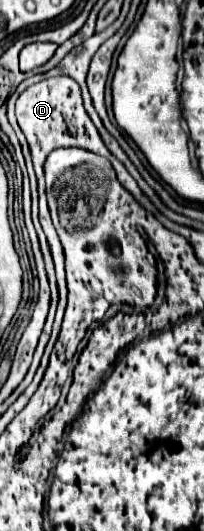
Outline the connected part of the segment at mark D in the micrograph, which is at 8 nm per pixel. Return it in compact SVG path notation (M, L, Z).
M52 77L52 79L44 79L36 85L30 85L16 101L16 119L18 125L22 129L22 133L26 135L26 141L30 145L32 151L32 161L34 161L34 171L38 177L38 191L44 189L44 161L48 157L48 153L52 149L58 147L82 147L88 149L96 155L102 155L106 159L112 161L116 173L118 173L118 181L124 185L124 189L128 189L146 209L150 209L156 217L162 217L162 213L150 203L150 199L140 191L138 183L132 179L132 175L126 171L126 167L108 151L108 147L104 145L98 129L94 127L92 119L88 117L84 105L82 105L82 93L80 93L80 85L76 81L72 81L72 77Z

